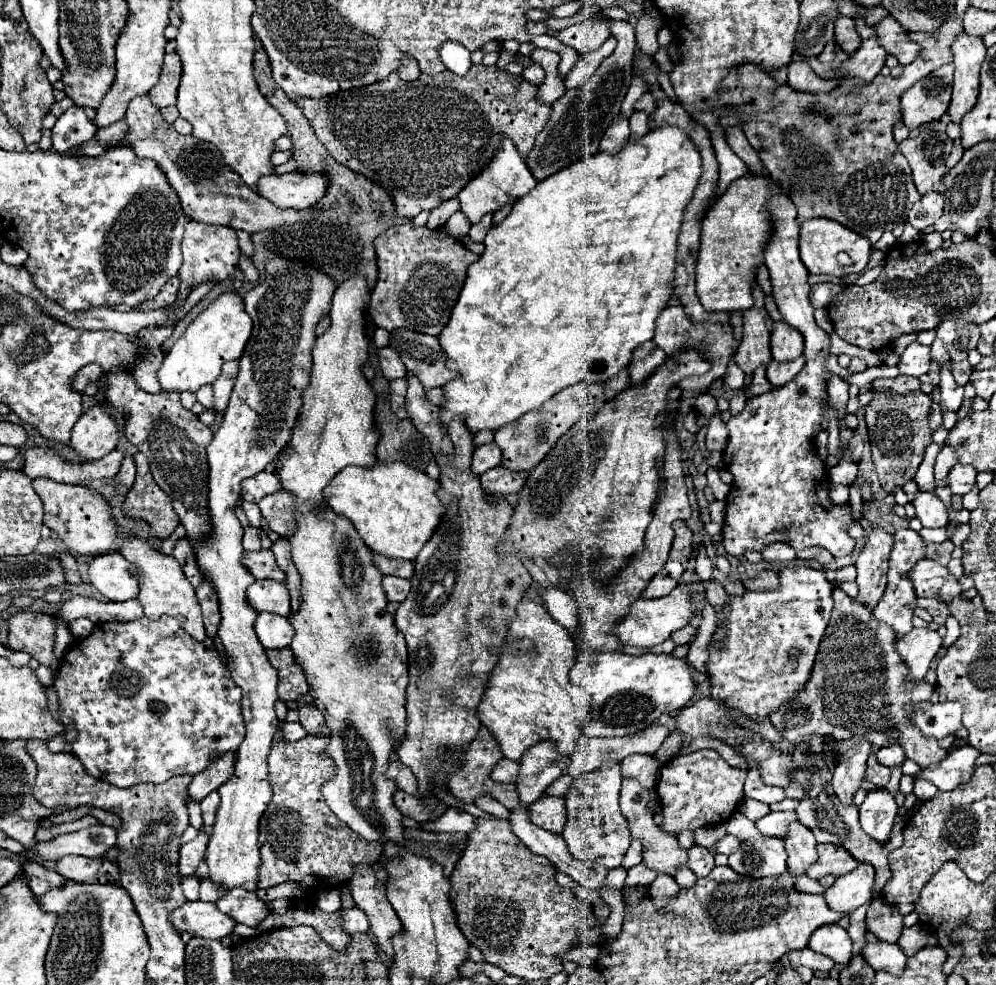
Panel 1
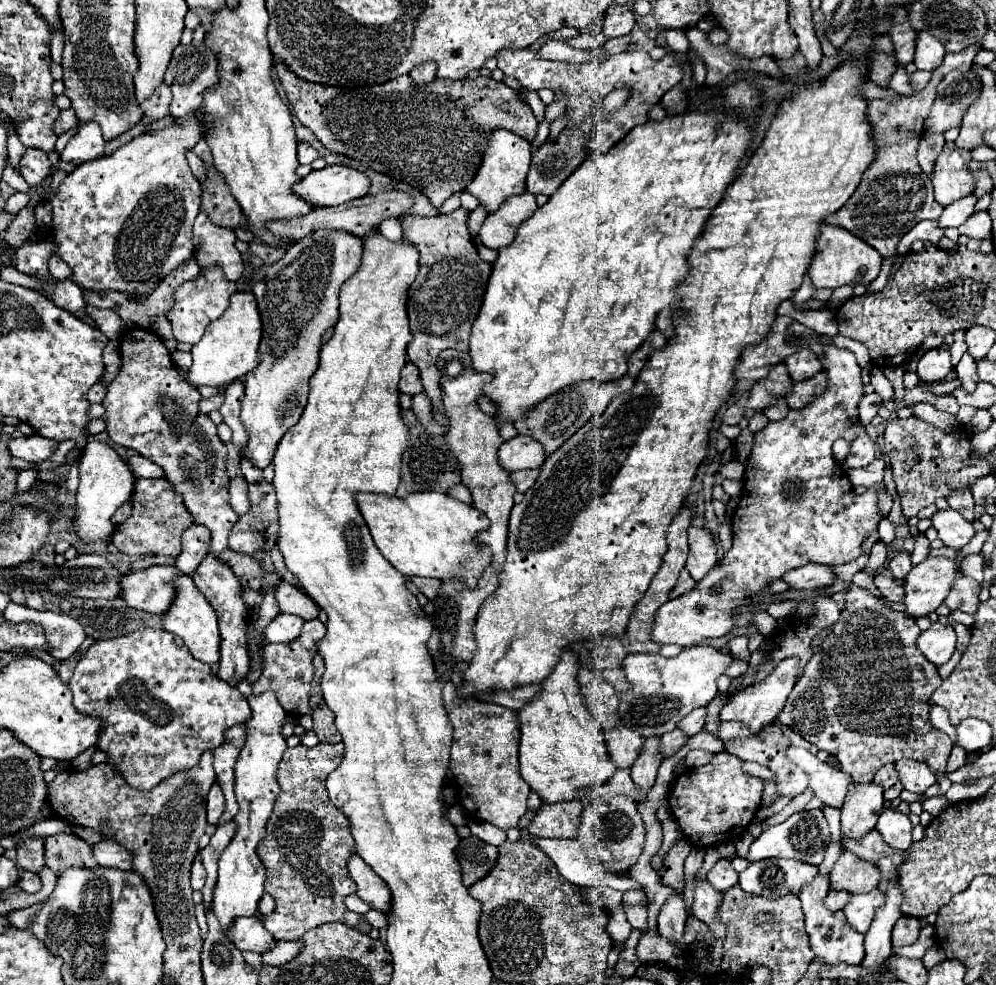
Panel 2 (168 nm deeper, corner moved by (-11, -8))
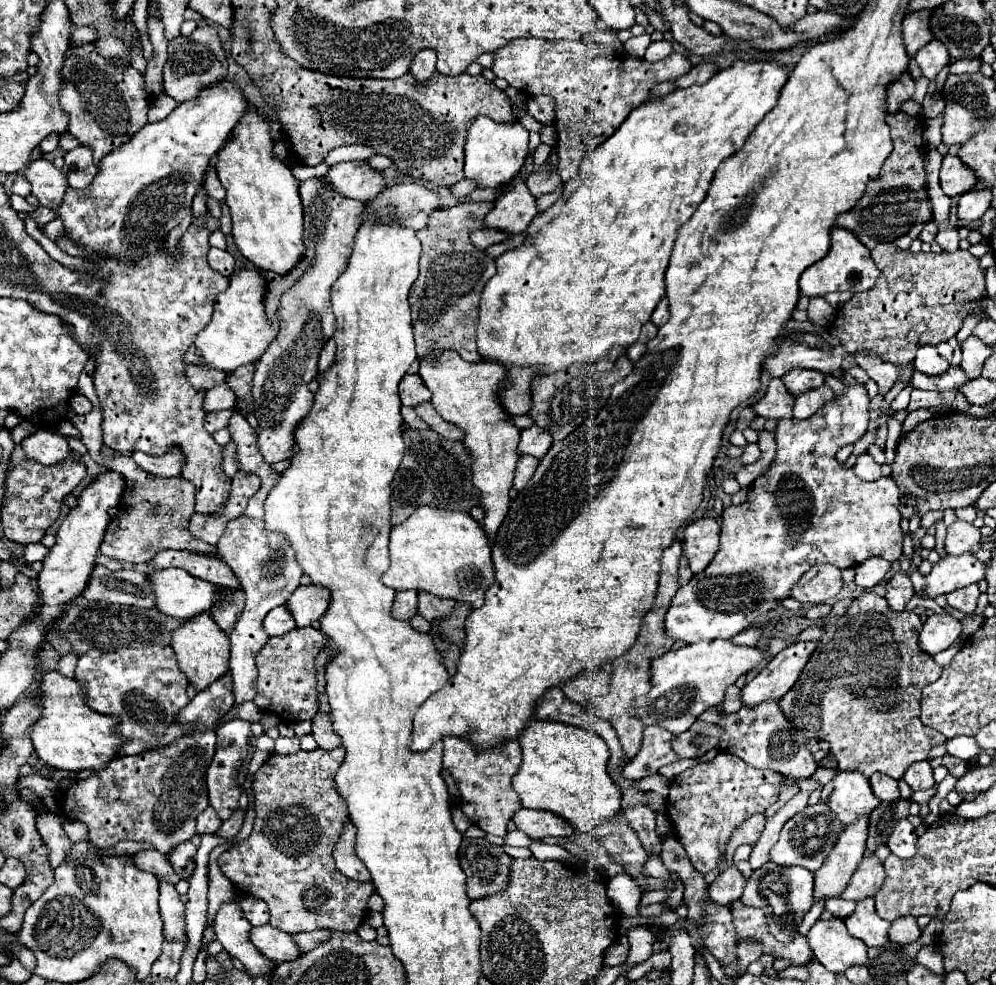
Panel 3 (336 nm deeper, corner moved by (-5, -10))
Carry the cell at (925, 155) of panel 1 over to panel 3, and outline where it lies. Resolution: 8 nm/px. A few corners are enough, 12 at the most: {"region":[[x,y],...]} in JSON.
{"region":[[946,156],[940,186],[946,196],[968,192],[976,174],[958,156]]}

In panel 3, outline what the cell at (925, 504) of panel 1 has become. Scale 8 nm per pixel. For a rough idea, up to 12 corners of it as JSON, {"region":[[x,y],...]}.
{"region":[[956,520],[946,534],[944,548],[960,556],[980,544],[980,530]]}

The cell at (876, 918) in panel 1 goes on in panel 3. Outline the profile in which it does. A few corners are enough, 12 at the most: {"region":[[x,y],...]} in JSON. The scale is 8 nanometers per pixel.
{"region":[[914,916],[894,920],[888,936],[902,946],[920,938]]}

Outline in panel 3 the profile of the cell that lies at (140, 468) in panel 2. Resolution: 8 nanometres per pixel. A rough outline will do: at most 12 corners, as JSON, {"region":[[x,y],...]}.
{"region":[[176,448],[158,458],[134,452],[142,470],[154,476],[178,476],[182,454]]}

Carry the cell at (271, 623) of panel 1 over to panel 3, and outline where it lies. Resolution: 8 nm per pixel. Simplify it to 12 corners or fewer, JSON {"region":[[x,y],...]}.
{"region":[[286,606],[270,610],[264,618],[268,636],[282,636],[296,622]]}

